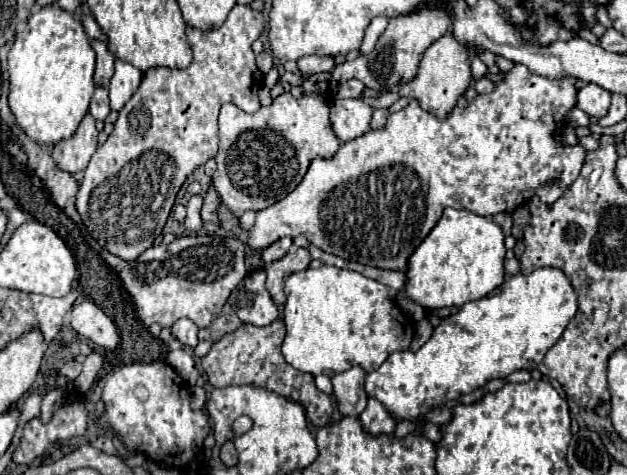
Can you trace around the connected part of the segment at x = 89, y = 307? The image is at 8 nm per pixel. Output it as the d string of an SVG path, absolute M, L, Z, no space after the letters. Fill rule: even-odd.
M92 300L74 304L74 308L70 312L70 326L78 334L94 340L100 346L106 346L108 350L114 350L120 342L114 322Z

